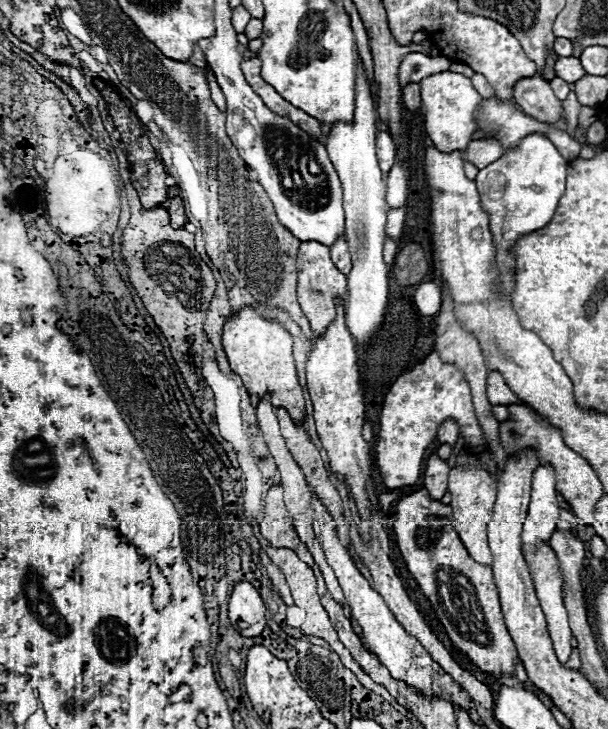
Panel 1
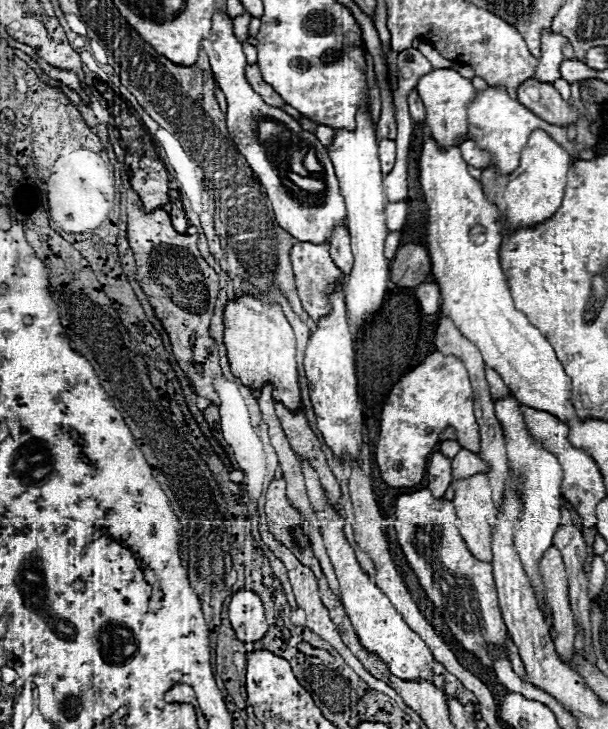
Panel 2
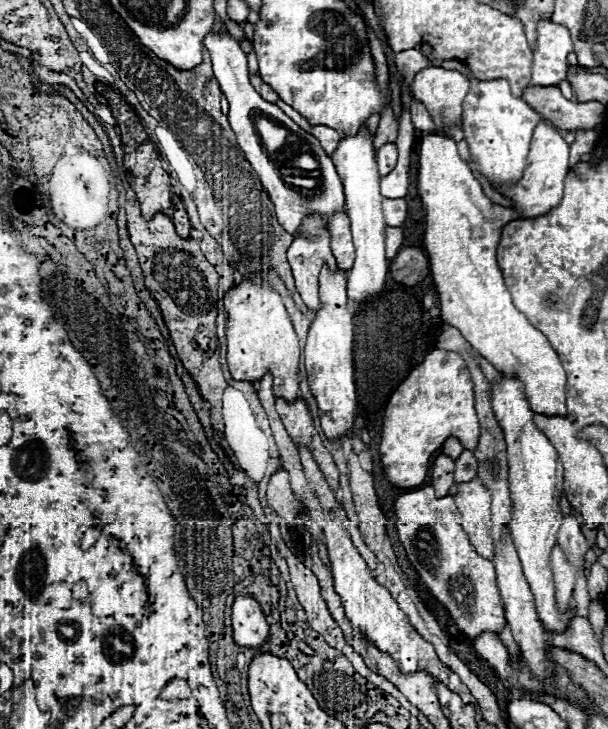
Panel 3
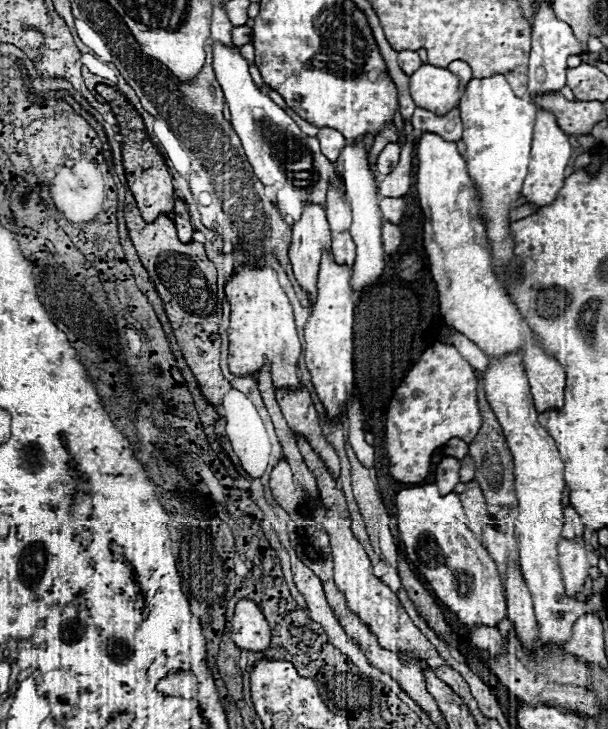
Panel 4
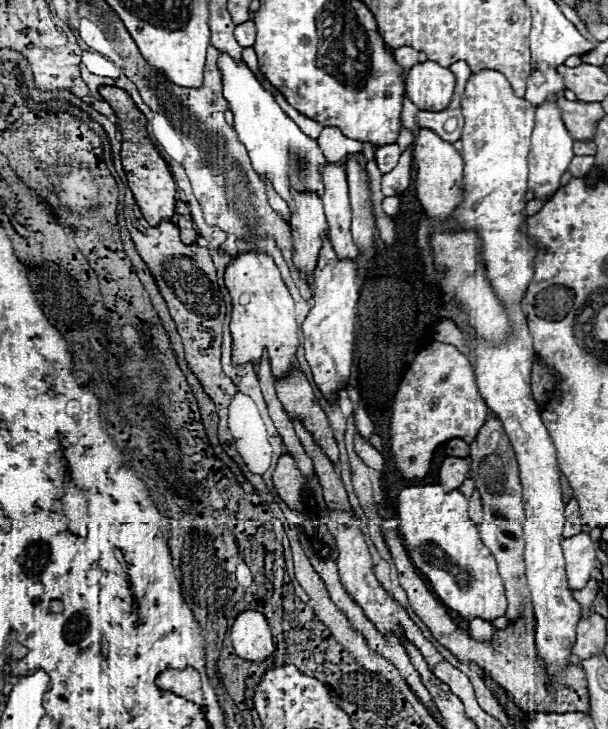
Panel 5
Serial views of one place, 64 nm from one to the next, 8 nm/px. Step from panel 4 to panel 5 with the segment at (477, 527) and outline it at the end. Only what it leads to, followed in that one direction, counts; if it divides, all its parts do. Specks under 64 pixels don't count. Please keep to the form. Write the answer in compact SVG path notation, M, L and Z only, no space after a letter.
M474 490L474 494L468 498L468 518L470 518L474 524L480 524L480 522L482 522L482 516L484 516L482 500L480 500L478 490Z

